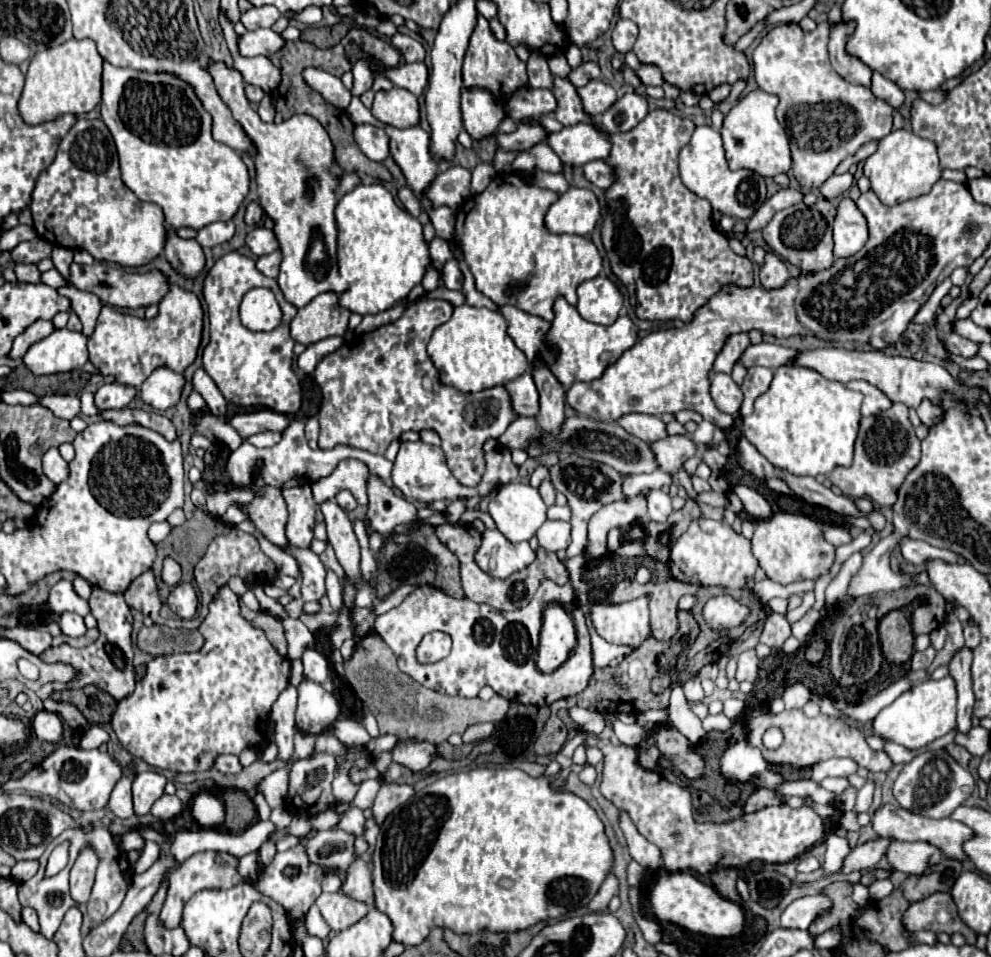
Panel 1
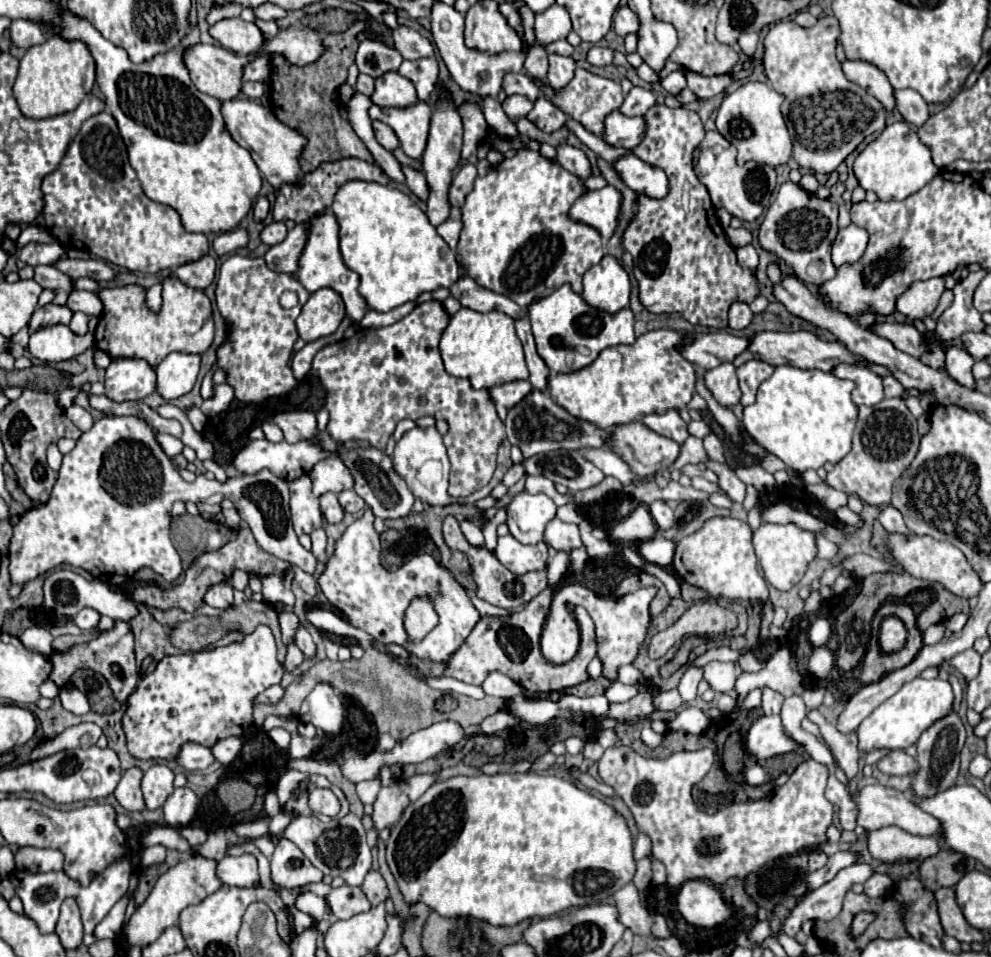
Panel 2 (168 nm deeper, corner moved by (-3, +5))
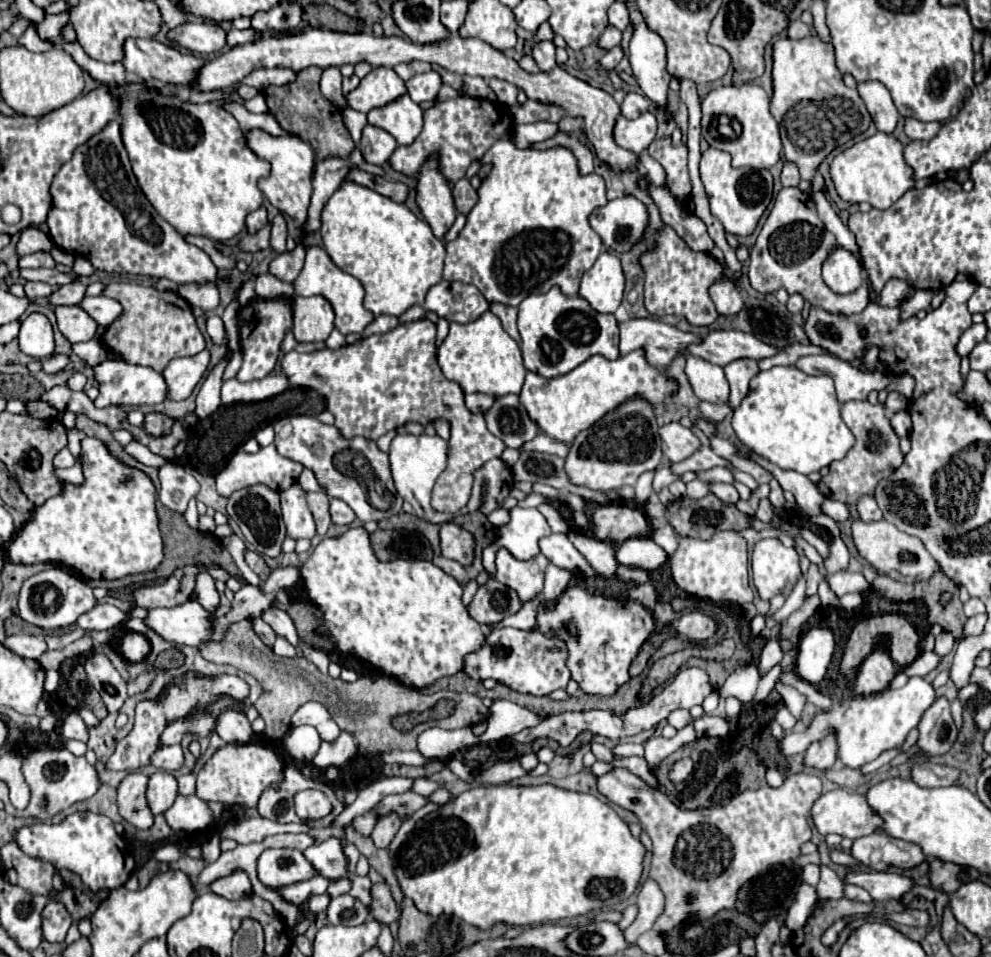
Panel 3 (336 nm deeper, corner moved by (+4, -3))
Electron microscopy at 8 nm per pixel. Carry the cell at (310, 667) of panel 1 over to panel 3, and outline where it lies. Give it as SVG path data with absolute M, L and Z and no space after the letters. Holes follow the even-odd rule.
M267 607L267 609L261 613L261 619L263 619L265 623L269 623L277 635L287 637L287 641L289 641L291 645L295 645L295 647L299 645L295 625L293 625L291 617L289 617L285 611L275 609L275 607Z

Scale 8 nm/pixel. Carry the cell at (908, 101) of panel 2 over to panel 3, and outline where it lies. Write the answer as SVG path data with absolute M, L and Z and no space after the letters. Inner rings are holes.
M905 119L905 133L911 139L933 139L939 129L941 123L923 123L923 121Z

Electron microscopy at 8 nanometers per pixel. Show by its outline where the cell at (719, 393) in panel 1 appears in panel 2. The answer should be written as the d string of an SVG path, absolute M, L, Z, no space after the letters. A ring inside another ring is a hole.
M724 363L706 371L706 387L712 391L714 399L724 407L740 403L742 393L736 377L736 367L732 363Z

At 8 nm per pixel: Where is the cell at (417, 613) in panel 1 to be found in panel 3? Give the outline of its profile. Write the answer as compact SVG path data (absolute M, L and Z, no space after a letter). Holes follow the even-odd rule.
M513 627L495 629L487 635L481 651L465 659L465 673L469 675L469 663L473 679L495 679L513 691L529 695L547 695L555 689L565 689L569 683L569 669L565 669L565 645L557 637L541 637L541 633L525 633Z

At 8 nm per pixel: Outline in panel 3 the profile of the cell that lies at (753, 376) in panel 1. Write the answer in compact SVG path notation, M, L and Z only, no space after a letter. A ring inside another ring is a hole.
M743 357L743 359L731 361L729 365L725 365L723 371L725 371L725 377L727 377L729 387L731 387L729 405L735 409L741 403L741 399L749 393L749 383L759 373L759 367L757 367L755 359Z

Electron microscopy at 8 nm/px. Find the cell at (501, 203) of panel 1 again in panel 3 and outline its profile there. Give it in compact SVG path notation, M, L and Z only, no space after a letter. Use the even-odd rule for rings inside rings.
M501 139L501 141L495 141L491 145L491 149L483 155L481 163L491 163L493 169L491 173L483 179L481 187L479 187L479 201L477 205L471 209L471 213L467 215L467 225L465 229L457 235L455 241L449 241L445 247L447 247L447 257L445 257L445 271L443 271L443 279L447 281L461 281L461 283L471 283L475 285L481 295L489 301L489 303L505 303L505 305L513 305L517 307L527 295L533 295L533 293L547 293L553 285L557 285L565 295L577 295L579 291L579 281L581 281L581 275L595 263L595 259L601 255L603 251L603 241L601 237L591 229L589 225L589 215L607 203L607 197L605 197L605 181L601 175L597 173L589 173L589 175L583 175L579 171L579 165L577 165L577 157L571 153L571 149L567 147L551 147L551 149L545 149L545 151L539 151L539 149L519 149L515 147L509 139Z

